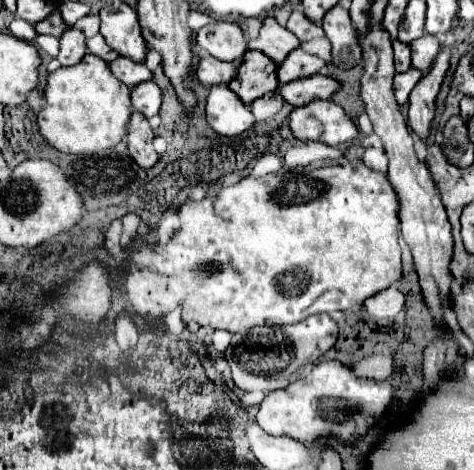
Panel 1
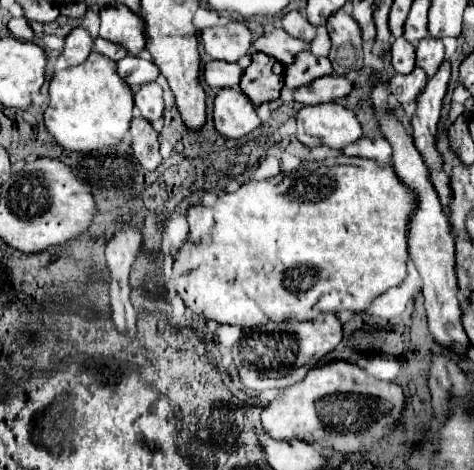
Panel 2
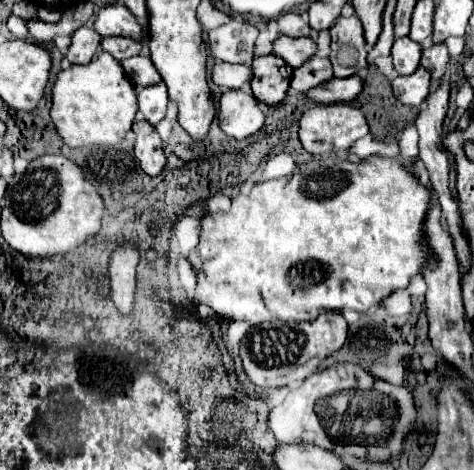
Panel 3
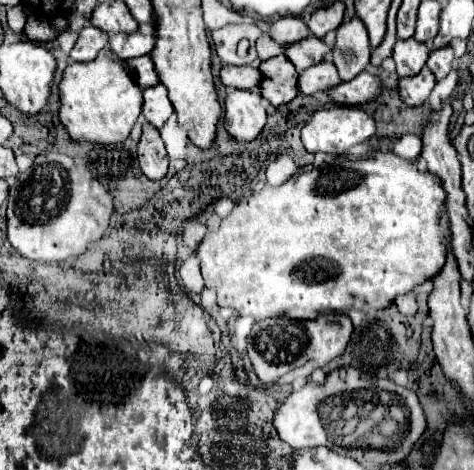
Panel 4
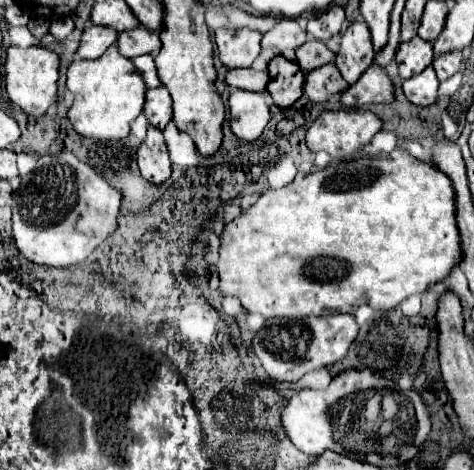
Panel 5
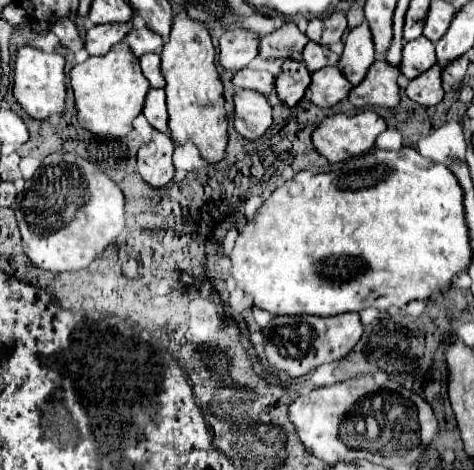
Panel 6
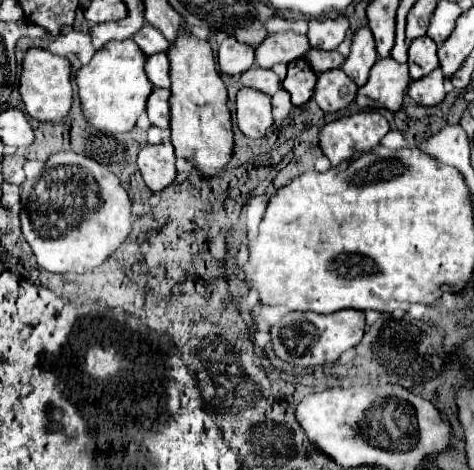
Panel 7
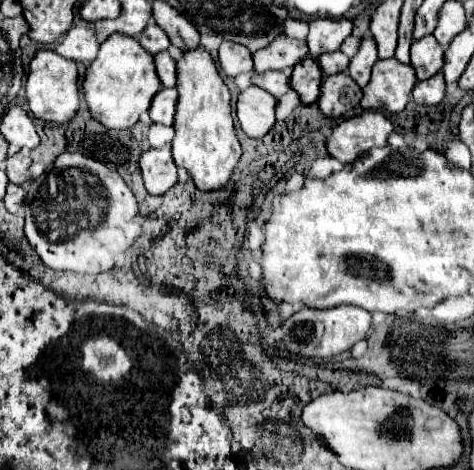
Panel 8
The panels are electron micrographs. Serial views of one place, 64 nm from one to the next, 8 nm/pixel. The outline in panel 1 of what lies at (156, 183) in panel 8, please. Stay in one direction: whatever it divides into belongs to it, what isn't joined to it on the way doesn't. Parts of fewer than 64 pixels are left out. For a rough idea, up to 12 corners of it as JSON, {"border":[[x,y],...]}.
{"border":[[140,112],[128,122],[128,150],[138,166],[158,162],[154,130]]}

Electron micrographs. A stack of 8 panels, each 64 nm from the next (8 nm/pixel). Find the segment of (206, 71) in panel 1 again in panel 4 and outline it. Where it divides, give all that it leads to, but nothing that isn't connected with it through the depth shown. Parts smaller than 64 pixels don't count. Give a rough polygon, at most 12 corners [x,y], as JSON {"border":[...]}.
{"border":[[222,66],[226,88],[256,90],[262,72],[252,66]]}

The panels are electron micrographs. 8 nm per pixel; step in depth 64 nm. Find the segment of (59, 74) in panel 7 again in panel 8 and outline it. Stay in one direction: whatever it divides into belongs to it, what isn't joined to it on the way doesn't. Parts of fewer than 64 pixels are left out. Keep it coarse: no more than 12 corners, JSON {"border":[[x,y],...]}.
{"border":[[52,50],[30,62],[36,118],[64,124],[80,108],[78,66]]}

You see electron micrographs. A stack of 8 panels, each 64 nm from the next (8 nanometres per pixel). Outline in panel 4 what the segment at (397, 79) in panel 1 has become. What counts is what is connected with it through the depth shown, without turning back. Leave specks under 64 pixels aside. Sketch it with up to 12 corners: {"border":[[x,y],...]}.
{"border":[[428,66],[400,78],[402,102],[422,106],[436,78]]}

